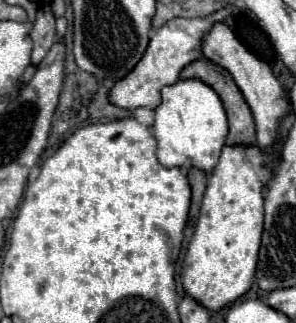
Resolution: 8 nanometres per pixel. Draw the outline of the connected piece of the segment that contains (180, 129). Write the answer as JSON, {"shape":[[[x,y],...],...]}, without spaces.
{"shape":[[[185,79],[175,85],[165,87],[163,101],[155,109],[155,125],[153,135],[157,139],[157,155],[163,167],[179,167],[179,169],[201,169],[211,173],[219,161],[221,149],[227,139],[227,115],[223,113],[223,103],[217,93],[203,85],[203,81]]]}

